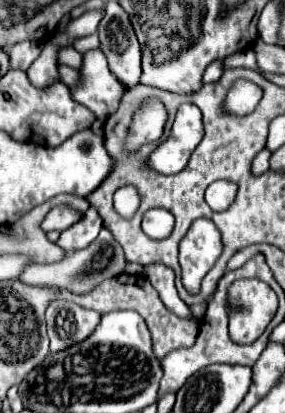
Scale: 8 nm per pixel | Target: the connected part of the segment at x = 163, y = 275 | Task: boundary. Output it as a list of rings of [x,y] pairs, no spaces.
[[[151,264],[151,266],[145,266],[141,274],[147,276],[147,280],[151,282],[151,286],[159,292],[163,304],[165,304],[173,314],[177,314],[179,318],[187,318],[187,320],[197,322],[197,318],[191,318],[189,306],[187,306],[187,304],[179,298],[179,294],[177,294],[177,288],[175,288],[175,284],[173,284],[175,274],[173,274],[171,268],[167,268],[167,266],[163,266],[163,264]]]

